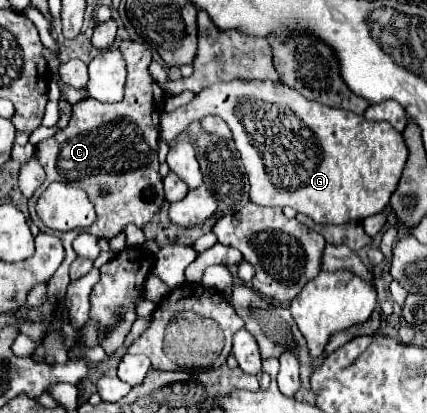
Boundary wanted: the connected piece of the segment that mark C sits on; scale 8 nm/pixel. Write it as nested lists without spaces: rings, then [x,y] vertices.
[[[125,39],[121,43],[123,51],[127,51],[127,83],[125,83],[125,97],[119,103],[101,103],[93,97],[87,97],[75,105],[71,111],[69,125],[59,129],[51,139],[37,143],[37,157],[47,173],[45,183],[39,187],[29,199],[29,215],[31,221],[39,227],[41,232],[53,233],[61,237],[65,245],[65,257],[57,273],[47,282],[47,298],[56,303],[64,299],[67,287],[71,282],[69,268],[77,258],[73,250],[73,237],[79,235],[83,229],[59,232],[46,227],[36,212],[36,203],[41,193],[49,183],[61,181],[75,187],[81,187],[89,201],[95,207],[97,219],[85,231],[93,233],[95,237],[117,237],[129,223],[135,223],[143,229],[153,215],[163,207],[163,183],[159,175],[159,101],[155,101],[155,81],[149,75],[151,65],[151,50],[137,41]]]

